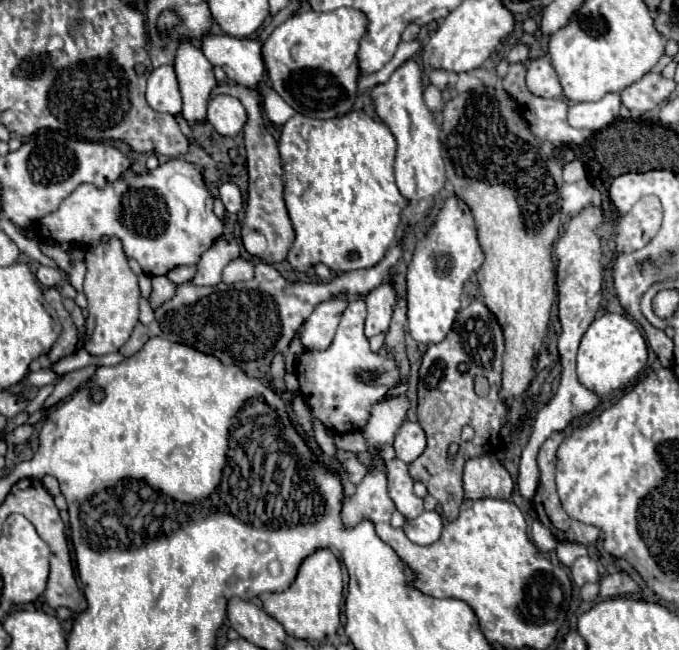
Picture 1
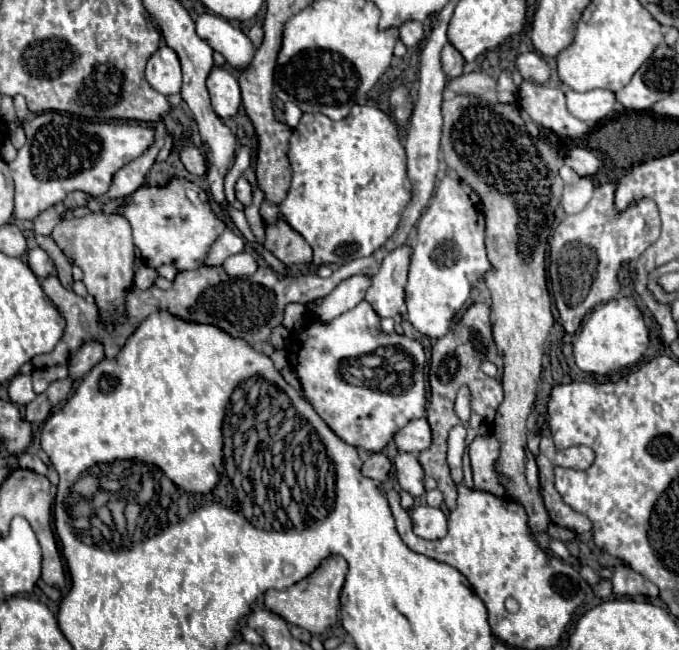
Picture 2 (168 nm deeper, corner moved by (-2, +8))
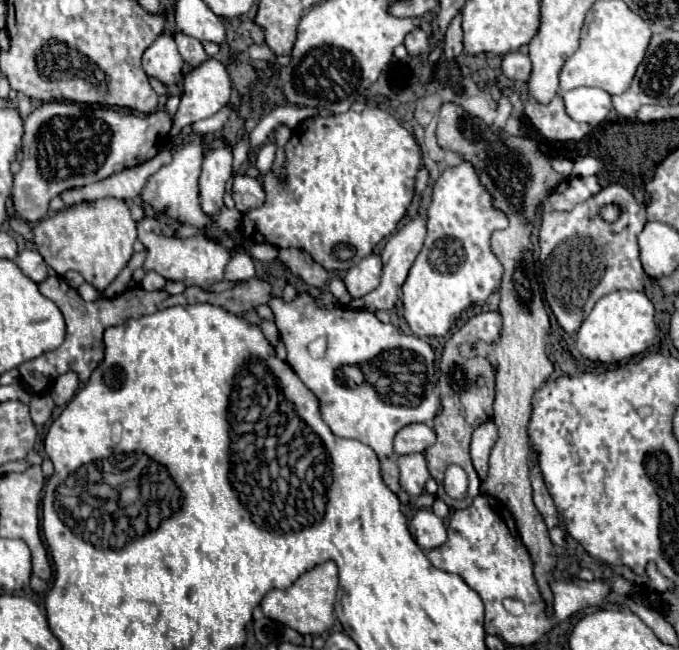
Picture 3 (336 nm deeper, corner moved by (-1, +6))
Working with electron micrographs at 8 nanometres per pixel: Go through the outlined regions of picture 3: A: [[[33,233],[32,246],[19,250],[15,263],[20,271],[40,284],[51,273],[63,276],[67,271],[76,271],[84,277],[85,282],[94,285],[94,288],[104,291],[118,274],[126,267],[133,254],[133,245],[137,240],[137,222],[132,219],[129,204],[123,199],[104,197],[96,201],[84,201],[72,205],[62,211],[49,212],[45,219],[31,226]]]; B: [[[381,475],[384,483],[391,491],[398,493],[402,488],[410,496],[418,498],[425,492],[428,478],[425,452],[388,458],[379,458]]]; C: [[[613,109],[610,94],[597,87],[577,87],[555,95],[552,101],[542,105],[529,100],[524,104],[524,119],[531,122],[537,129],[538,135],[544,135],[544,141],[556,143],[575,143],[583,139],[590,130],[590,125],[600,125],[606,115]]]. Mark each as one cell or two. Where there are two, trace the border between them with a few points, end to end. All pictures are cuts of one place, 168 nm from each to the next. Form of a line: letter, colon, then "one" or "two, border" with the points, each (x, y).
A: two, border (31, 246), (37, 251), (50, 271)
B: two, border (395, 457), (399, 468), (401, 487)
C: two, border (561, 93), (565, 110), (575, 120), (590, 124)

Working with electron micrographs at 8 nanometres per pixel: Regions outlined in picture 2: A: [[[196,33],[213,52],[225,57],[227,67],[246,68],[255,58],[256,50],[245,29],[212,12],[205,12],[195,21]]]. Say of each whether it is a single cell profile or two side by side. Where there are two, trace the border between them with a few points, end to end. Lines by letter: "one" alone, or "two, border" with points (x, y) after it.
A: one

